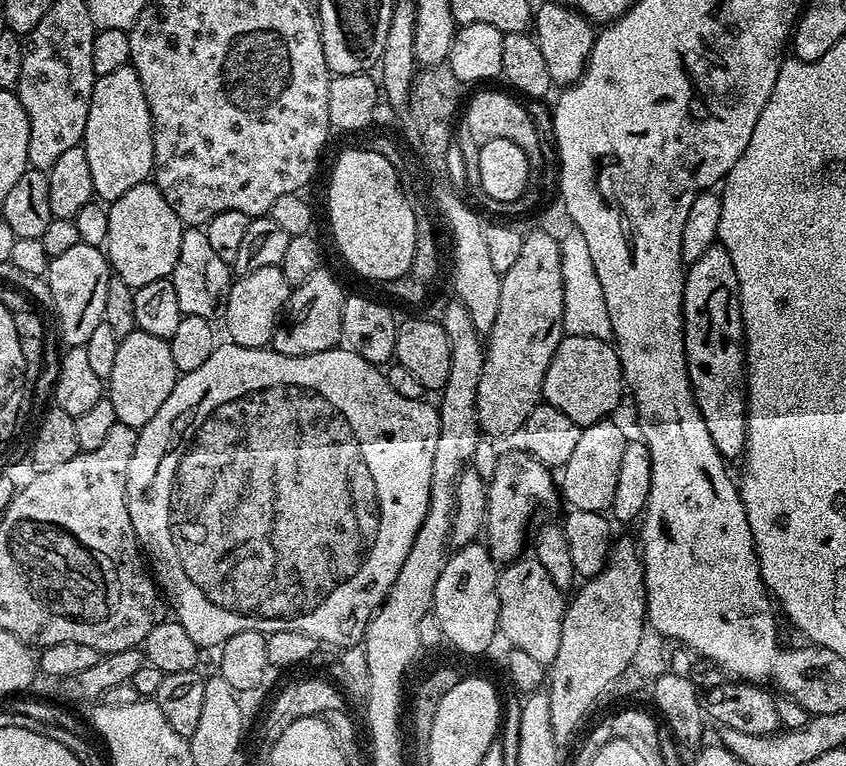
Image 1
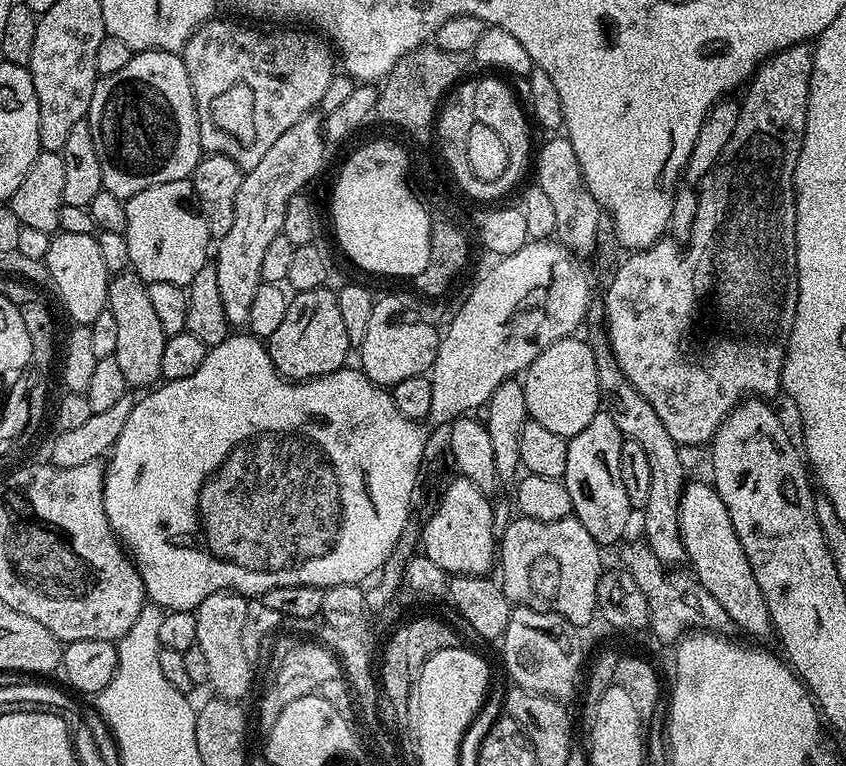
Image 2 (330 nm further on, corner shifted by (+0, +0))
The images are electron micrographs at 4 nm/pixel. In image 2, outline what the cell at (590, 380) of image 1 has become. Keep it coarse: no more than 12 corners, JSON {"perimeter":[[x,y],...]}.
{"perimeter":[[573,334],[522,373],[529,417],[565,438],[602,408],[596,350]]}

